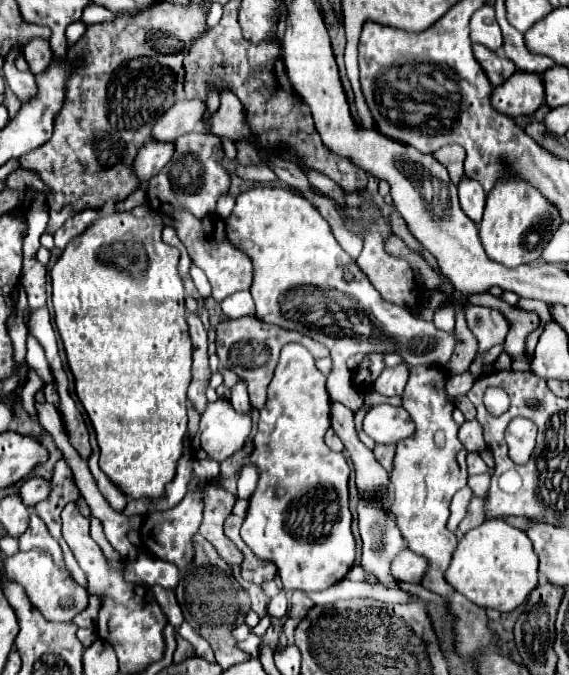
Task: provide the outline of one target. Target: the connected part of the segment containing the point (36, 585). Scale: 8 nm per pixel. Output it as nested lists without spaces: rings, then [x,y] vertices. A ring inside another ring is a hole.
[[[39,549],[33,551],[19,551],[13,557],[5,557],[5,571],[7,577],[17,581],[25,587],[31,603],[49,619],[49,621],[71,621],[77,613],[81,613],[87,607],[87,589],[77,585],[67,573],[59,571],[51,559],[49,553],[43,553]]]

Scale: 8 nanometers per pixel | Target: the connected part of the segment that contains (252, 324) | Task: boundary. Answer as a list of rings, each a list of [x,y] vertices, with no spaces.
[[[239,317],[239,319],[227,319],[217,327],[217,357],[221,361],[223,369],[231,369],[235,371],[245,383],[247,383],[247,391],[249,391],[249,401],[255,409],[261,409],[265,405],[267,399],[267,385],[273,377],[273,371],[277,367],[279,361],[279,353],[283,349],[285,343],[303,343],[311,355],[315,359],[327,357],[329,351],[323,343],[297,333],[297,331],[289,331],[289,329],[279,329],[277,325],[267,325],[265,321],[259,321],[257,317]]]

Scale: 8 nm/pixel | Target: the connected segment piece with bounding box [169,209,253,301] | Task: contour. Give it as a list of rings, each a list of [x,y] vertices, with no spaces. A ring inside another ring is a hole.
[[[179,209],[179,211],[169,215],[169,225],[175,227],[177,237],[187,247],[191,263],[197,265],[199,269],[203,269],[203,273],[207,275],[207,279],[211,283],[211,289],[213,289],[213,299],[223,301],[225,297],[251,287],[251,281],[253,281],[251,259],[247,257],[247,253],[237,249],[227,239],[225,221],[221,219],[221,215],[213,213],[213,215],[207,215],[205,219],[197,219],[197,217],[193,217],[193,213],[187,213],[187,209]]]

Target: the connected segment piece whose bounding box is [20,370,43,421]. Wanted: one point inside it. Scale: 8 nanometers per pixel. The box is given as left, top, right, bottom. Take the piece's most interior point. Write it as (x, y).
(28, 393)

